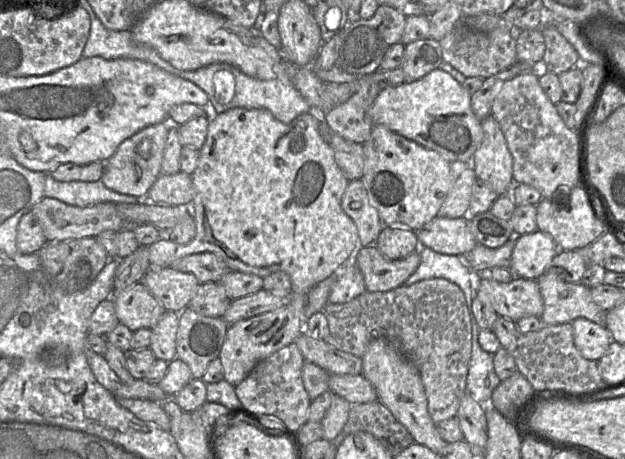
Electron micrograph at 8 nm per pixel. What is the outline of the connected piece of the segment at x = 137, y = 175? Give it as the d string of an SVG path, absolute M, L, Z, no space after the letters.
M165 120L147 126L124 140L105 162L101 178L103 184L112 191L144 199L149 189L162 174L164 148L171 125L169 120Z

